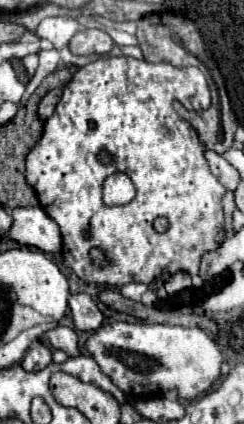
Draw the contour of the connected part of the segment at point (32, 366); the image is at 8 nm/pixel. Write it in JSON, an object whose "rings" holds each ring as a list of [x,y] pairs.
{"rings":[[[34,343],[26,357],[22,359],[22,369],[24,371],[42,371],[52,363],[52,351],[44,343]]]}

